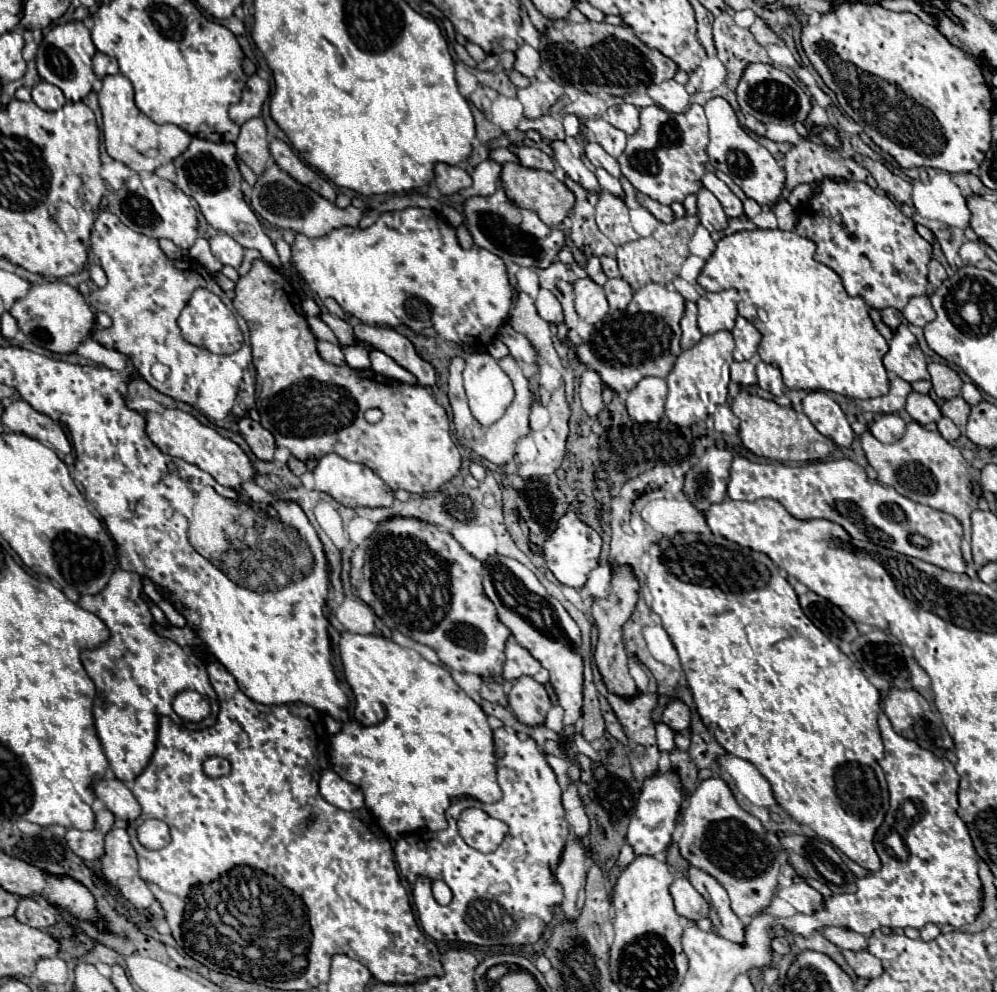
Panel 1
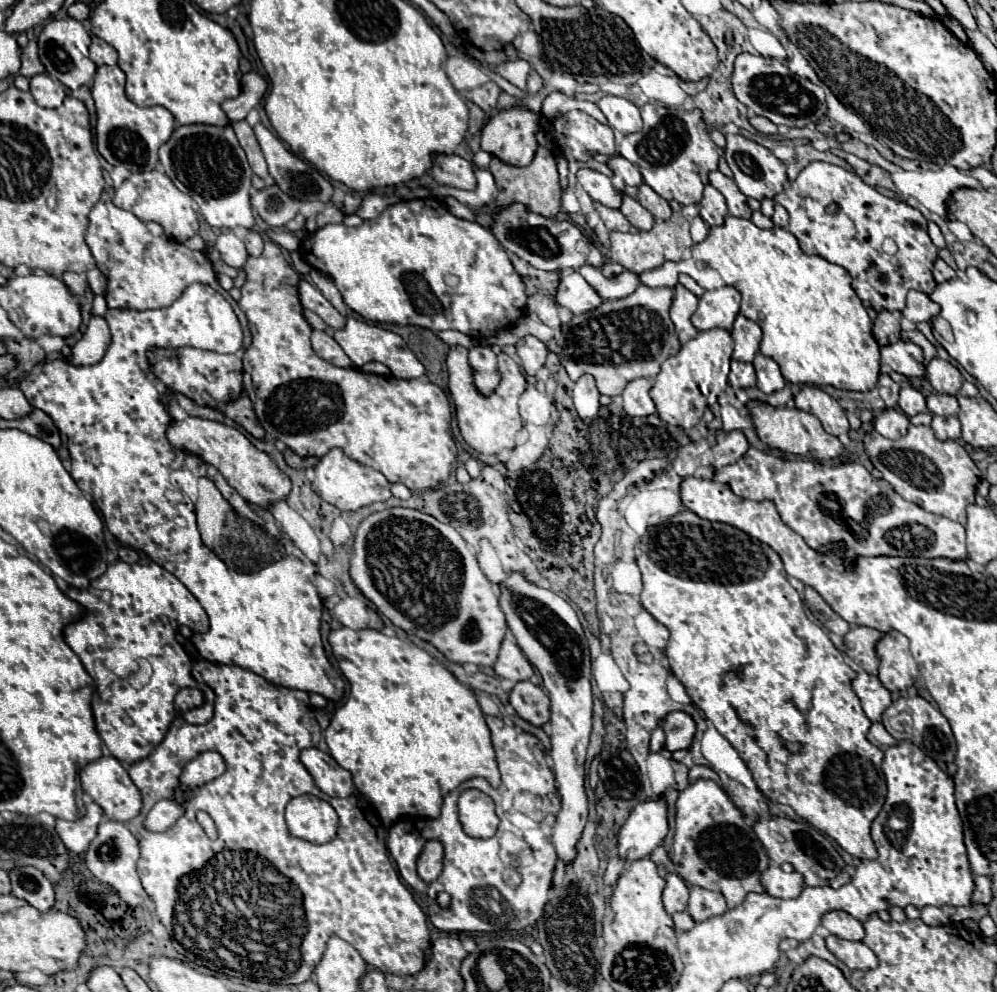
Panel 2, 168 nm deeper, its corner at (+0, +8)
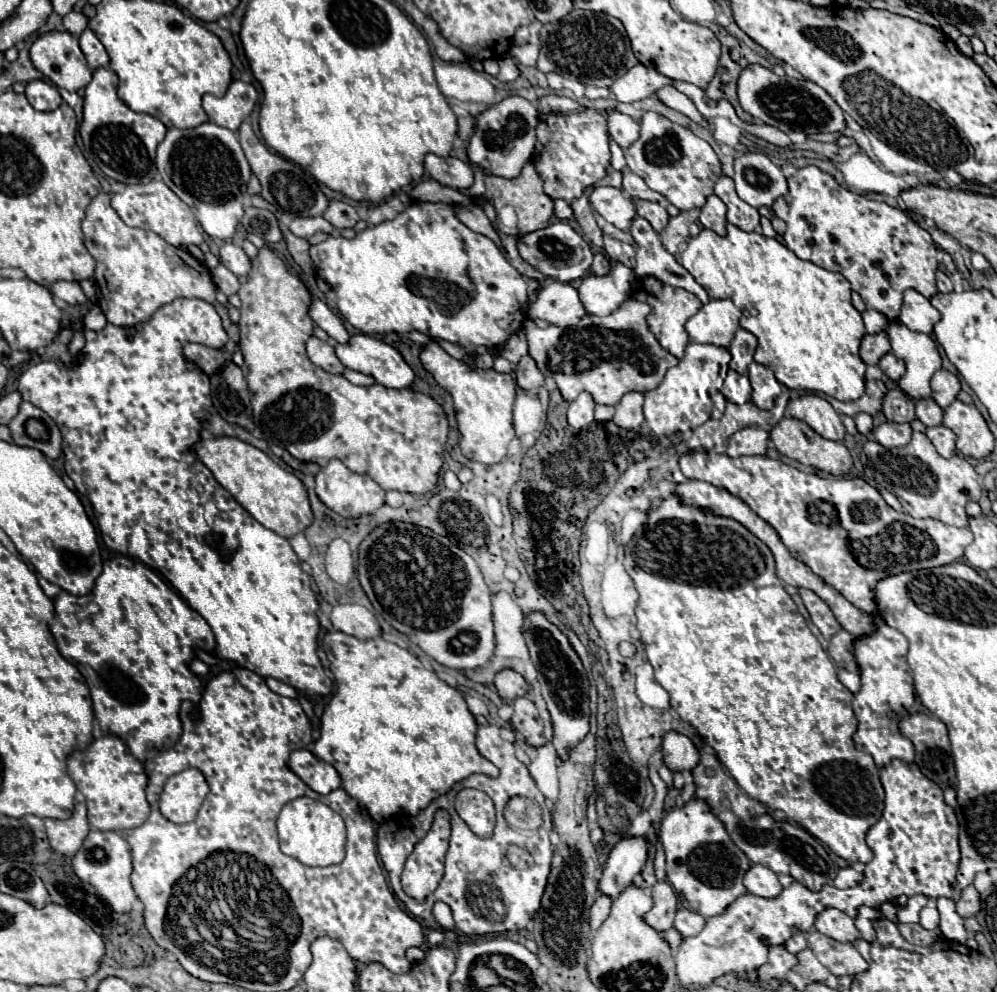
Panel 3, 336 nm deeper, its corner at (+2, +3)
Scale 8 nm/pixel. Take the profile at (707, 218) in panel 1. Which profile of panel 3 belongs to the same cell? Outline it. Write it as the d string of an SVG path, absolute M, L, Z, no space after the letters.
M708 196L700 212L700 224L708 230L714 230L720 236L726 234L726 204L718 196Z

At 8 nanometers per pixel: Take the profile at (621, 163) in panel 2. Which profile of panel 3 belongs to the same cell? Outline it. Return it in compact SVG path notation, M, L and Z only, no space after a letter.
M628 168L622 170L622 190L628 196L632 196L632 198L642 198L642 200L652 200L652 202L664 202L664 198L660 194L656 194L654 190L650 190L646 186L646 182L638 174L630 172Z

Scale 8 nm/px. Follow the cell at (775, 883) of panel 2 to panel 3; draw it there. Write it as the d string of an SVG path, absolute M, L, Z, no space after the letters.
M752 864L752 870L748 870L748 874L744 876L744 886L754 896L762 896L762 898L776 898L784 890L782 884L778 882L776 872L760 864Z

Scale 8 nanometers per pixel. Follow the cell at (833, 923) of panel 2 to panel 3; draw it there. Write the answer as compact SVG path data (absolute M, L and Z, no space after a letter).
M828 908L816 916L816 930L838 940L838 942L854 942L860 936L854 920L836 908Z

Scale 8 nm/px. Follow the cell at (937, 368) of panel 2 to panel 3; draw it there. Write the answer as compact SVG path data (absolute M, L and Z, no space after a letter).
M944 368L934 372L934 376L930 380L930 386L932 386L932 398L942 408L950 406L956 400L956 394L960 392L960 380Z

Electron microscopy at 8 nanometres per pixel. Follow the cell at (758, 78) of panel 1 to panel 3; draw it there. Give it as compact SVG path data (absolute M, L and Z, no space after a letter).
M748 64L740 72L738 102L744 112L762 120L764 124L776 126L782 132L800 130L806 136L812 136L820 132L838 132L844 128L844 112L826 90L808 80L776 76L772 70L760 64Z

